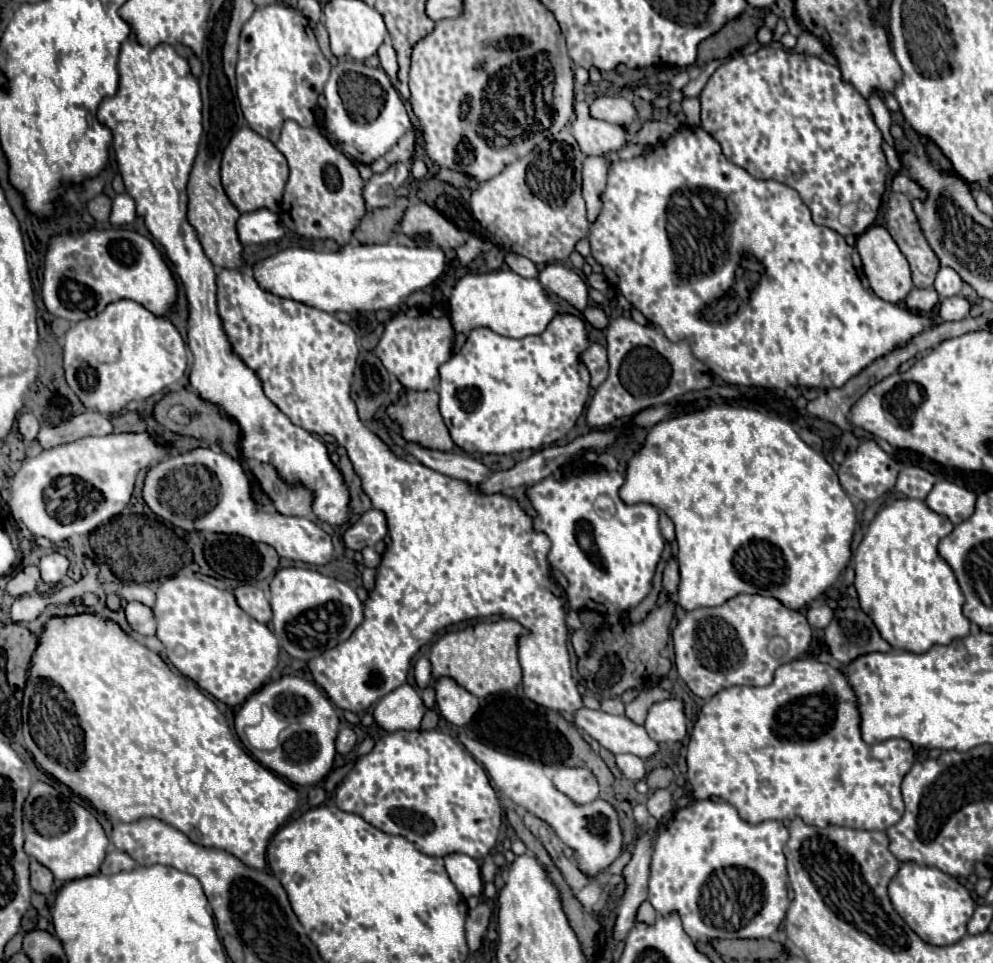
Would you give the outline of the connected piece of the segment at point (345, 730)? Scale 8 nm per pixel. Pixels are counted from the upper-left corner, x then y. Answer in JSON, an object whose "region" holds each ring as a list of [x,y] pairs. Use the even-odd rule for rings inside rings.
{"region":[[[344,726],[339,730],[335,746],[337,746],[337,752],[341,756],[345,756],[347,752],[353,750],[353,746],[355,746],[355,732],[351,730],[351,727]]]}

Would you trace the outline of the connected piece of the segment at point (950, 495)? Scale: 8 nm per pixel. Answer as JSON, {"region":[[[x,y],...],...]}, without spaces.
{"region":[[[943,480],[933,486],[933,490],[925,498],[925,504],[933,512],[947,516],[953,524],[961,524],[961,520],[967,520],[973,514],[975,494],[967,488]]]}

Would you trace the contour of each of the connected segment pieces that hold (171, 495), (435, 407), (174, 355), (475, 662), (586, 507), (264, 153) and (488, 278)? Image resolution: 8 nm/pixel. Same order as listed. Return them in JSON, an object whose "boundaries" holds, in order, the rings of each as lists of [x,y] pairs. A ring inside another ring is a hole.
{"boundaries":[[[[195,448],[185,454],[159,460],[147,468],[141,496],[159,518],[187,532],[207,530],[247,536],[253,542],[273,546],[281,558],[301,560],[315,566],[323,566],[333,558],[331,536],[317,522],[279,512],[259,512],[251,494],[251,480],[243,464],[227,452]],[[235,504],[239,504],[239,510],[233,510]]],[[[405,392],[389,406],[389,416],[403,426],[403,438],[419,442],[425,448],[449,452],[453,440],[439,412],[439,394],[427,392]]],[[[133,300],[113,302],[95,318],[73,324],[69,332],[65,332],[63,340],[63,370],[69,388],[87,410],[99,410],[103,414],[117,414],[131,400],[147,400],[177,382],[187,368],[187,348],[175,326],[169,320],[155,318]]],[[[497,620],[497,622],[479,622],[473,628],[459,632],[447,632],[441,636],[429,654],[433,666],[433,680],[453,678],[473,696],[489,696],[499,692],[511,692],[521,682],[521,666],[517,660],[517,636],[527,634],[521,624],[515,620]]],[[[593,466],[589,470],[577,472],[569,476],[565,482],[557,482],[555,478],[545,478],[529,488],[529,500],[533,508],[537,510],[535,518],[535,530],[545,532],[551,540],[551,552],[549,562],[551,568],[559,570],[569,580],[567,600],[573,610],[595,610],[601,614],[617,614],[617,612],[629,612],[635,608],[651,590],[651,582],[657,570],[657,564],[663,556],[665,540],[659,530],[659,512],[651,504],[633,504],[627,506],[619,498],[619,488],[623,484],[623,476],[619,472],[605,472],[599,466]],[[599,496],[609,496],[615,504],[615,514],[609,518],[603,518],[593,510],[593,502]]],[[[241,128],[231,142],[227,144],[223,152],[223,162],[221,162],[221,182],[225,188],[227,198],[231,204],[241,212],[255,212],[255,210],[279,210],[279,202],[283,198],[283,188],[289,176],[287,160],[285,156],[275,148],[273,142],[267,138],[259,136],[251,128]]],[[[495,270],[483,274],[465,274],[457,280],[449,296],[449,318],[455,332],[469,334],[473,328],[487,326],[509,338],[541,334],[555,316],[557,306],[539,280],[529,280],[513,270]]]]}

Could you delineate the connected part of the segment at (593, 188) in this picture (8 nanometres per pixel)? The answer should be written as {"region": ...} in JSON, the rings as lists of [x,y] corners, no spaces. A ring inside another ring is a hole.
{"region":[[[591,156],[583,162],[583,198],[587,202],[587,220],[593,224],[601,212],[601,194],[605,192],[607,178],[605,156]]]}

